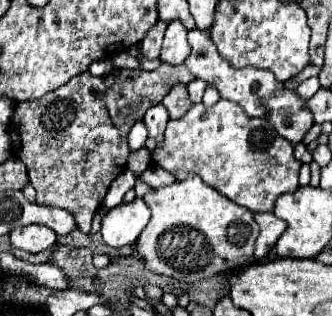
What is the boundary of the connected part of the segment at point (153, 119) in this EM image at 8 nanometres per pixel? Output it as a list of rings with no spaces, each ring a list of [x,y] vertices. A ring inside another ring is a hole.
[[[159,103],[155,107],[151,107],[151,111],[147,111],[143,123],[147,125],[147,131],[149,131],[149,137],[147,137],[147,149],[155,149],[155,145],[163,139],[163,131],[165,131],[165,125],[169,121],[169,115],[167,115],[167,109]]]

